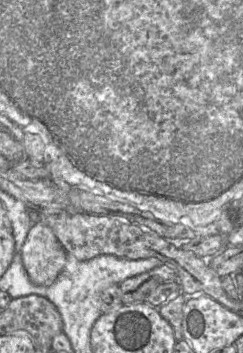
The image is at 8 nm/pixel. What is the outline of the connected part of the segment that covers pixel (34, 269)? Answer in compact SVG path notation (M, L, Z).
M36 222L22 245L21 259L30 281L48 286L64 269L67 253L52 229L43 222Z

